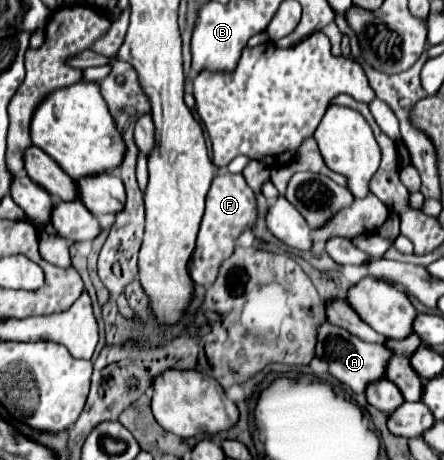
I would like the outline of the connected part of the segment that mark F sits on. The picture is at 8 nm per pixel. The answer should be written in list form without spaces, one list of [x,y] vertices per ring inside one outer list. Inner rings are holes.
[[[224,174],[214,178],[212,188],[208,192],[206,198],[206,212],[204,212],[204,220],[198,232],[198,240],[196,240],[196,250],[192,254],[188,272],[192,282],[206,286],[212,284],[212,280],[216,280],[216,268],[220,266],[220,260],[224,260],[224,256],[230,256],[232,248],[236,246],[238,236],[250,228],[256,222],[256,202],[254,202],[254,192],[248,188],[246,180],[242,174]]]

